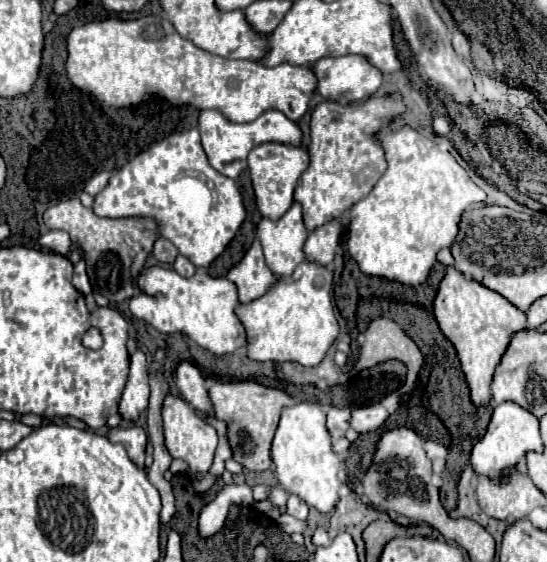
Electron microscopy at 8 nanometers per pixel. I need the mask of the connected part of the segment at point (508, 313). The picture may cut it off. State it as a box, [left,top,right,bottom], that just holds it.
[433,266,527,406]

